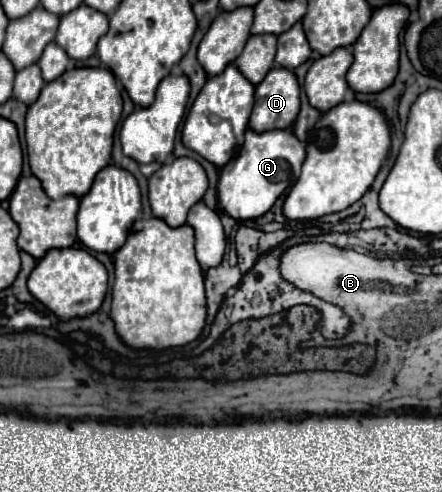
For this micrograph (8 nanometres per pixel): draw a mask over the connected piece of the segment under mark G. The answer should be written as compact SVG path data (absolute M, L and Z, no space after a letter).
M249 128L245 132L245 144L241 146L239 156L221 168L217 186L219 206L235 220L263 216L275 204L275 200L297 182L305 154L305 146L291 130L255 132Z

